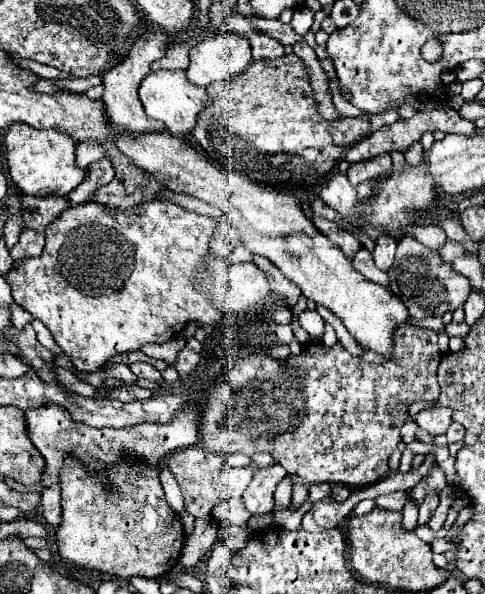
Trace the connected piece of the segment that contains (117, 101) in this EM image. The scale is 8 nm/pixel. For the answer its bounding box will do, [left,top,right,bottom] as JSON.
[102,32,168,134]

